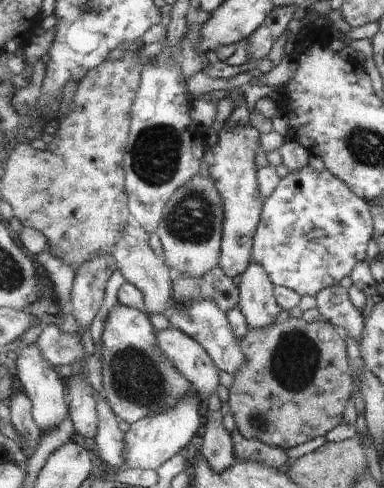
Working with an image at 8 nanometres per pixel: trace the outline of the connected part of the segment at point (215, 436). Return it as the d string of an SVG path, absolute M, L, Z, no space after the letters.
M220 408L208 415L208 420L198 439L198 445L201 453L216 472L225 472L235 465L237 459L233 447L233 436L223 425L223 413Z

